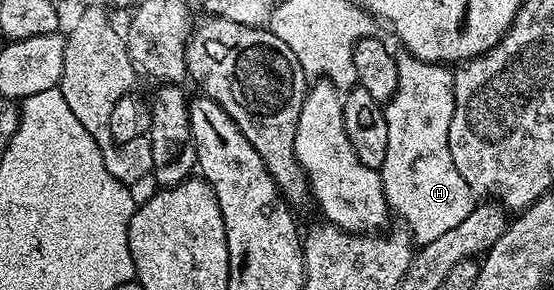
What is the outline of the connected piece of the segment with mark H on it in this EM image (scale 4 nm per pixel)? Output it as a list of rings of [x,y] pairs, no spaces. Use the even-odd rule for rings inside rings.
[[[402,51],[396,58],[398,79],[392,98],[385,104],[387,119],[386,159],[381,165],[384,194],[389,206],[398,209],[408,225],[417,244],[433,242],[446,231],[458,227],[463,219],[469,217],[476,206],[476,195],[469,183],[460,175],[453,156],[450,155],[449,127],[450,119],[456,110],[453,91],[453,72],[443,64],[417,59],[411,53]]]

